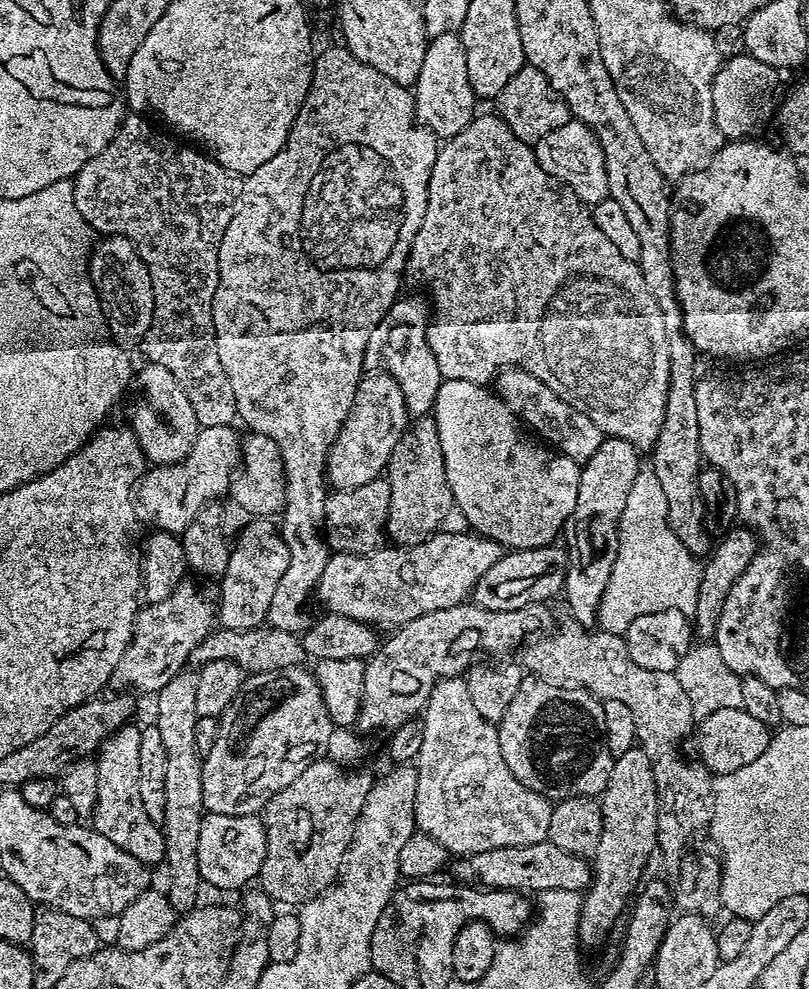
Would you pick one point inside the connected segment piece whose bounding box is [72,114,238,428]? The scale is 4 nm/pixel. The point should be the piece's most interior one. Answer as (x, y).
(173, 203)

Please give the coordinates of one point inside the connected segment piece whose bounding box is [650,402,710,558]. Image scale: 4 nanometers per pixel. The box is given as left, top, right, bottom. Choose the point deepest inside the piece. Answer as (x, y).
(676, 460)

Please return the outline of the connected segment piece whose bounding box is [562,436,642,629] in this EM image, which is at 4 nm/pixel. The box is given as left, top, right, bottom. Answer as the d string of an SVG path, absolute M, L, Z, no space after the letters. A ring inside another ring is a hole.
M609 436L603 440L598 446L598 450L594 450L594 454L589 460L583 461L580 469L580 481L578 482L578 502L574 502L574 510L570 514L567 524L564 526L562 533L563 539L568 539L566 543L567 551L567 568L565 570L564 585L562 589L562 596L568 599L568 608L572 611L571 619L581 624L586 629L591 629L597 623L600 614L600 603L602 602L602 594L606 588L606 582L610 580L610 570L614 570L614 558L618 554L618 538L620 537L620 519L622 518L622 510L626 510L626 498L630 494L630 490L634 484L634 478L642 471L642 464L640 464L641 453L630 442L623 440L618 436Z

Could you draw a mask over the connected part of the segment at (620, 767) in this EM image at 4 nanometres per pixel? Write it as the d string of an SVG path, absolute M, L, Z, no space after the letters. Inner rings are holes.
M633 746L626 750L625 753L617 755L610 764L610 782L606 786L606 790L602 793L600 800L600 809L602 810L602 838L598 838L598 846L594 853L594 867L592 869L592 884L583 893L580 901L580 943L585 949L596 948L608 936L608 931L616 924L616 919L625 915L626 909L629 907L630 901L635 897L638 889L641 887L642 881L645 879L644 867L648 864L648 859L652 856L652 851L657 851L656 835L658 834L658 794L656 793L656 783L654 782L654 770L652 763L644 749L639 746Z

